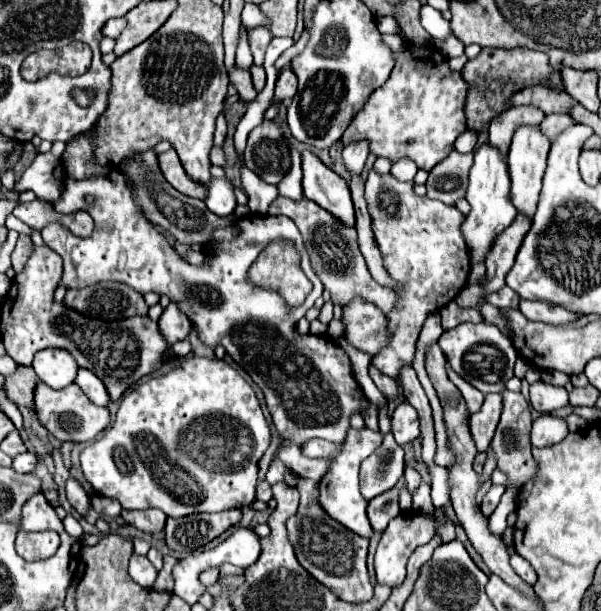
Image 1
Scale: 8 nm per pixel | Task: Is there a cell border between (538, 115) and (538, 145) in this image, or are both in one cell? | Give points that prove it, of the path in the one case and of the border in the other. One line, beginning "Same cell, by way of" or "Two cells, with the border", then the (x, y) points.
Two cells, with the border (506, 159), (512, 143), (512, 138), (514, 137), (514, 134), (516, 133), (516, 130), (518, 128), (521, 128), (525, 125), (531, 127), (539, 127)

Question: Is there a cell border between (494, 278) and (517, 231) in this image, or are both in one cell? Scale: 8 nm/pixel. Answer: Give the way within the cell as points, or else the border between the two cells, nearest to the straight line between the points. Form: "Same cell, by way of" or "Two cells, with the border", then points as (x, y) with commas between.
Same cell, by way of (497, 276)

